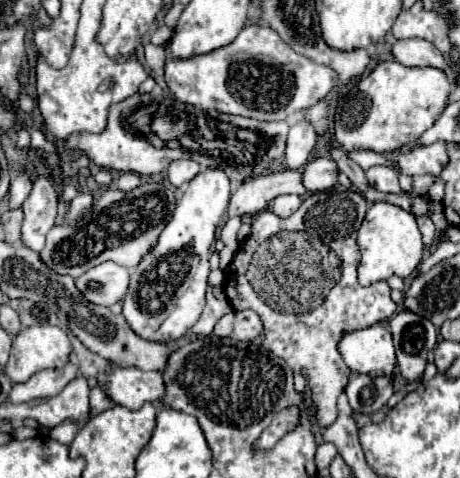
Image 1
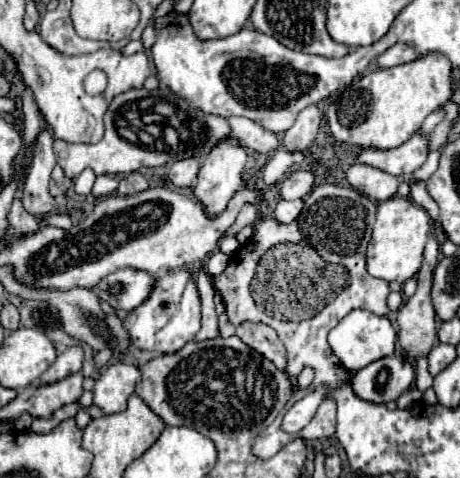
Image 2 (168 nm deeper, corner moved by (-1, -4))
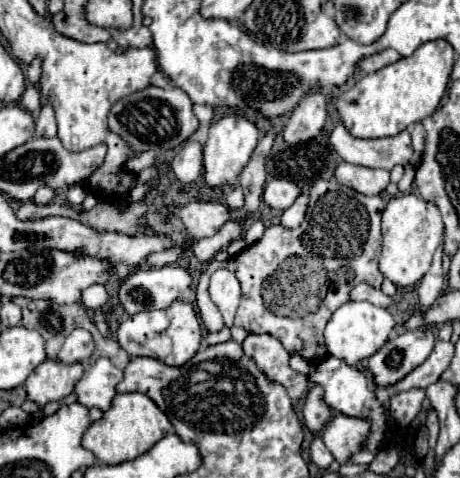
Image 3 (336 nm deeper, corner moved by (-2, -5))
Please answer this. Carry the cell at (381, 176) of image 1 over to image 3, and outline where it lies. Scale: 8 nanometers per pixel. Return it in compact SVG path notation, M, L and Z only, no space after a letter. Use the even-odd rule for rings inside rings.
M344 161L336 167L334 177L340 185L350 187L364 195L380 195L380 193L384 193L386 185L390 183L388 169L370 169L370 167L344 163Z

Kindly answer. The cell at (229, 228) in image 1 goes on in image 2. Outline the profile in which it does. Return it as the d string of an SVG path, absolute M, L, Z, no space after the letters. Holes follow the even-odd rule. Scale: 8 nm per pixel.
M245 204L243 210L239 212L239 216L237 216L237 222L235 222L225 234L227 234L227 236L235 236L239 230L243 230L243 228L249 226L249 224L253 224L255 218L257 218L257 208L251 206L251 204Z

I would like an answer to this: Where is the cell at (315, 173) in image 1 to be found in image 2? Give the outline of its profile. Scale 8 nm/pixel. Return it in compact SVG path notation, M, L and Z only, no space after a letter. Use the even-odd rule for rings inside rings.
M297 170L289 174L279 184L279 188L283 200L297 200L297 198L305 198L311 192L313 184L315 184L315 174L311 170Z

